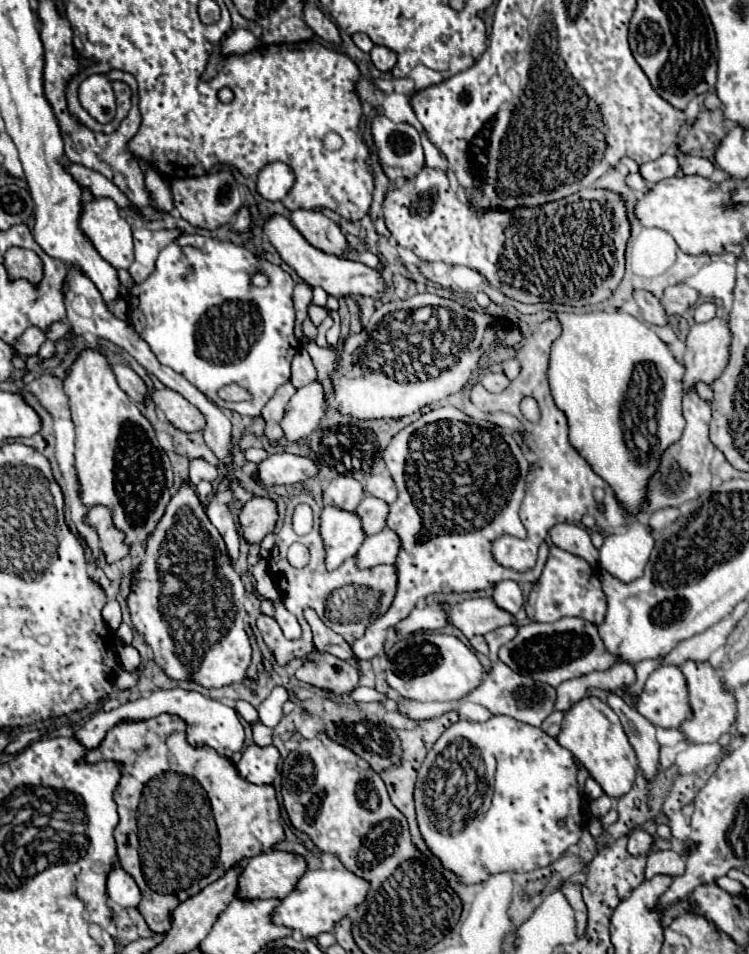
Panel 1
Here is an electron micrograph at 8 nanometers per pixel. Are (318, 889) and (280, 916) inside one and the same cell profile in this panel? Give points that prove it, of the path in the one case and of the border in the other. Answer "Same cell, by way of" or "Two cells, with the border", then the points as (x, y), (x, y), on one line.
Same cell, by way of (304, 914)

